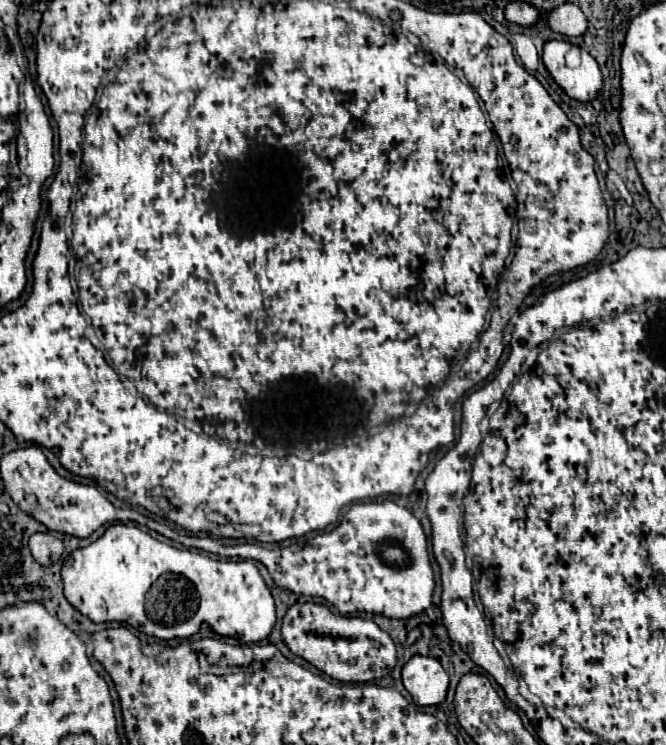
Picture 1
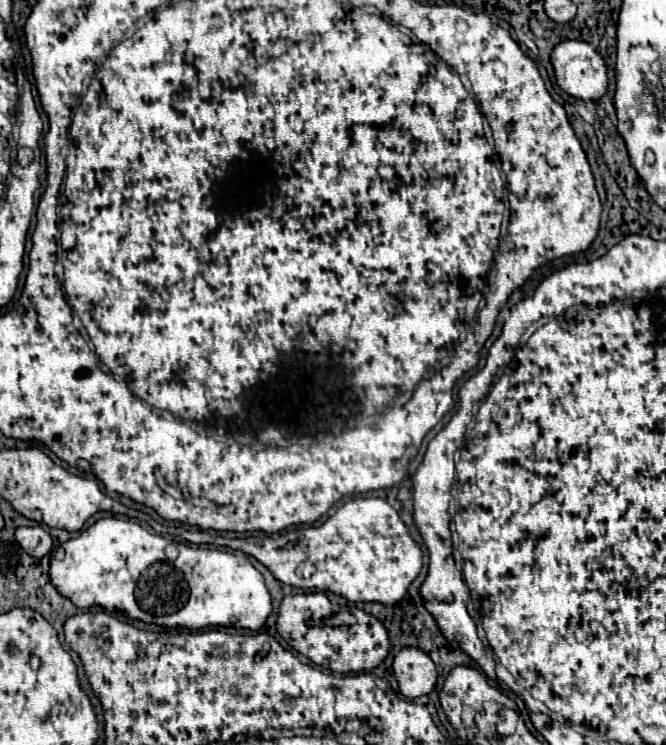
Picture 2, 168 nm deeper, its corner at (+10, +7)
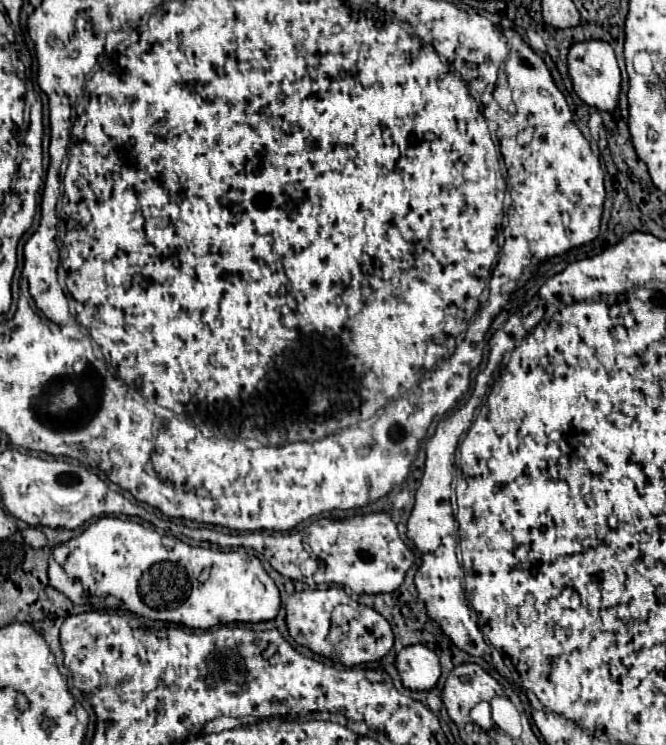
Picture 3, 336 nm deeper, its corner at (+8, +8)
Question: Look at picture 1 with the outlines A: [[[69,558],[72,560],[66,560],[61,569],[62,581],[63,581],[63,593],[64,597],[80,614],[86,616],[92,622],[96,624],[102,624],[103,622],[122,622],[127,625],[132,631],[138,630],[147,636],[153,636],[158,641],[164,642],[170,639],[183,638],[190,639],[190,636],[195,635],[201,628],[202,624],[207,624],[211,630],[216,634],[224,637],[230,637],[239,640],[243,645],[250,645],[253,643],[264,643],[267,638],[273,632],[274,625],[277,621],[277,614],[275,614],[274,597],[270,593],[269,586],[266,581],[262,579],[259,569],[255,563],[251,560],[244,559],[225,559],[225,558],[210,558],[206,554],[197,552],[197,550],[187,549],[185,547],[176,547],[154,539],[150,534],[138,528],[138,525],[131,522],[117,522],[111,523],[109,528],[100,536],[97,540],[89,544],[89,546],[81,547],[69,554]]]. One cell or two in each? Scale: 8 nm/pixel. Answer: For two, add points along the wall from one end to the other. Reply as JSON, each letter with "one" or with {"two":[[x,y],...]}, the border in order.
{"A":"one"}

